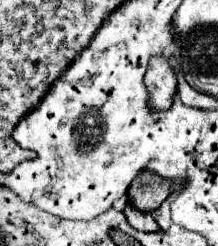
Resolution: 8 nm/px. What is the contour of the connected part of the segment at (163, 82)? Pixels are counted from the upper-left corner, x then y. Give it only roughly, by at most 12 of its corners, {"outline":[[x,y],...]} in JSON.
{"outline":[[165,57],[145,73],[151,111],[171,109],[177,77]]}

